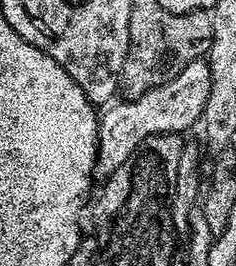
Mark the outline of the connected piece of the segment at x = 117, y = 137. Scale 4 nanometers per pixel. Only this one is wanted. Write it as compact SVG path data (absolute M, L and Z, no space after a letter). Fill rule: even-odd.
M195 56L190 59L190 63L184 69L178 71L172 80L144 92L144 96L133 100L118 100L113 103L98 119L98 151L94 161L94 173L99 179L105 180L128 160L130 153L135 150L140 143L153 134L176 134L185 135L185 130L190 130L199 125L202 121L202 113L208 99L208 88L212 88L212 76L210 75L210 63L205 57Z

